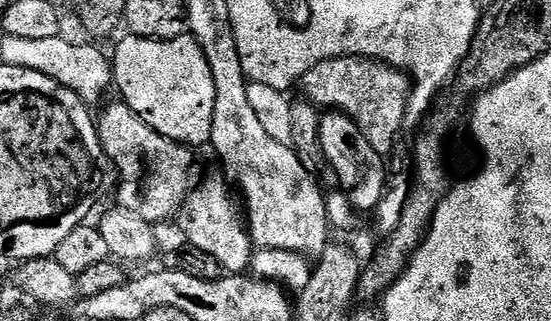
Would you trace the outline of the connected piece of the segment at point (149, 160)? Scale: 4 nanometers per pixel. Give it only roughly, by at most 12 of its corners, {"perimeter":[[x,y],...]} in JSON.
{"perimeter":[[125,101],[108,105],[98,140],[118,200],[156,226],[196,185],[195,151],[160,136]]}

